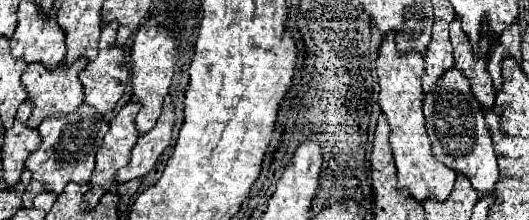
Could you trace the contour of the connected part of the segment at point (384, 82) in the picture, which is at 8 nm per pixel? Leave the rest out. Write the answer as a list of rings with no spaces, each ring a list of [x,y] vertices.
[[[389,33],[389,37],[383,39],[381,49],[379,49],[379,59],[377,59],[377,75],[379,75],[379,105],[389,121],[391,127],[391,149],[397,165],[397,187],[407,189],[409,195],[423,203],[427,199],[437,199],[445,201],[449,193],[453,191],[455,177],[449,167],[437,163],[437,159],[431,155],[431,143],[425,131],[425,121],[423,121],[423,91],[421,91],[421,77],[425,73],[425,61],[421,53],[407,53],[401,55],[397,53],[395,47],[395,33]]]

